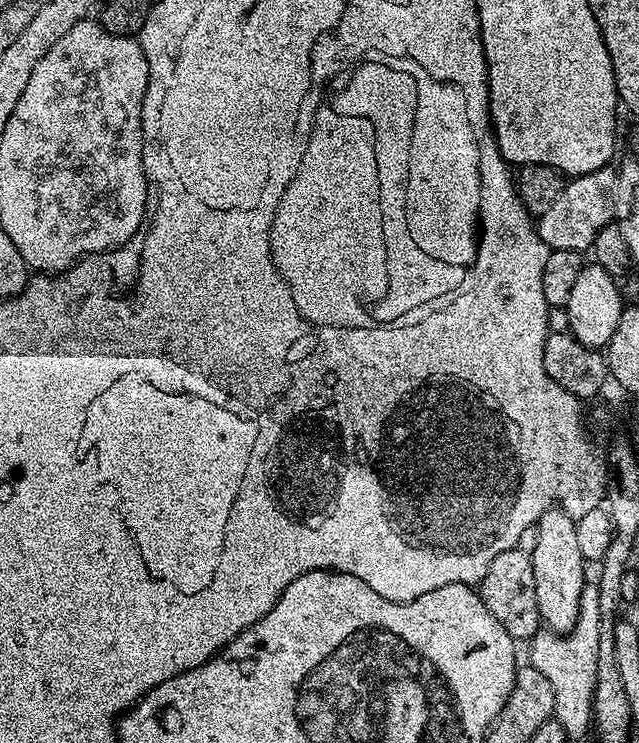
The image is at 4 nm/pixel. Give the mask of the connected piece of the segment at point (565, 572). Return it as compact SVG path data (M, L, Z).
M553 506L542 514L540 523L535 525L534 536L535 532L536 541L533 542L532 548L530 547L530 555L534 568L534 595L538 597L538 610L540 611L543 627L557 634L570 632L576 625L578 610L580 609L580 598L586 583L586 577L584 577L586 561L582 550L578 550L576 520L565 514L559 506Z

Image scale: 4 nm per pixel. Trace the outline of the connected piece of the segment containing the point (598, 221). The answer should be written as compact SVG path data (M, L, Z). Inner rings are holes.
M609 166L599 168L585 176L571 177L565 183L562 194L552 203L550 210L538 218L536 233L549 250L574 250L587 253L587 248L596 240L596 235L614 220L614 182L616 169Z

